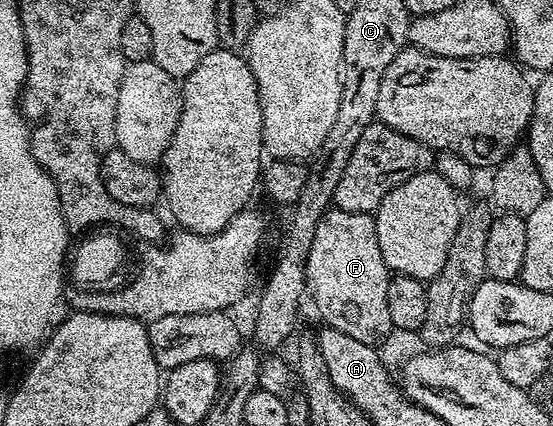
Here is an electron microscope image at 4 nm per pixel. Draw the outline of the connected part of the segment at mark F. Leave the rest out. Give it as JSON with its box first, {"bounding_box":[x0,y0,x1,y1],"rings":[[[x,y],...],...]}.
{"bounding_box":[306,208,392,346],"rings":[[[336,208],[323,213],[308,251],[306,284],[309,296],[314,296],[314,305],[329,328],[344,331],[344,335],[352,335],[352,339],[360,339],[360,343],[377,346],[378,341],[392,333],[388,319],[388,283],[391,276],[390,269],[380,255],[380,239],[376,239],[376,223],[371,214]]]}

